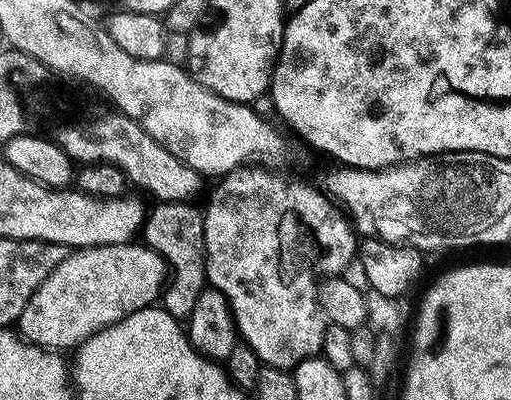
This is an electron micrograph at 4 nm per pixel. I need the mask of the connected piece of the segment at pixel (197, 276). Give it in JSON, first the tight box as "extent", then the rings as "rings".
{"extent":[141,202,208,320],"rings":[[[159,202],[155,215],[150,215],[141,238],[152,250],[156,250],[167,261],[169,284],[163,287],[161,295],[162,309],[170,312],[174,318],[186,320],[197,304],[199,291],[208,285],[207,255],[203,252],[205,228],[204,211],[191,202]]]}

